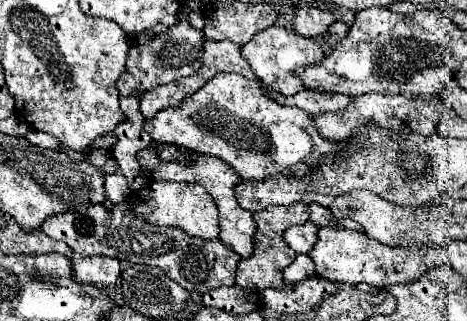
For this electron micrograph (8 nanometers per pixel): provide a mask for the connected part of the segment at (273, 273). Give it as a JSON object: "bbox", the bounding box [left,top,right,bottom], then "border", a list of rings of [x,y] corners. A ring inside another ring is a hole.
{"bbox":[236,202,308,290],"border":[[[298,202],[296,206],[268,206],[268,210],[260,210],[254,214],[256,233],[254,236],[254,252],[247,259],[241,259],[236,274],[236,284],[244,286],[244,290],[264,290],[264,288],[282,288],[282,270],[294,262],[296,254],[282,240],[282,232],[292,224],[304,224],[308,220],[308,204]]]}

